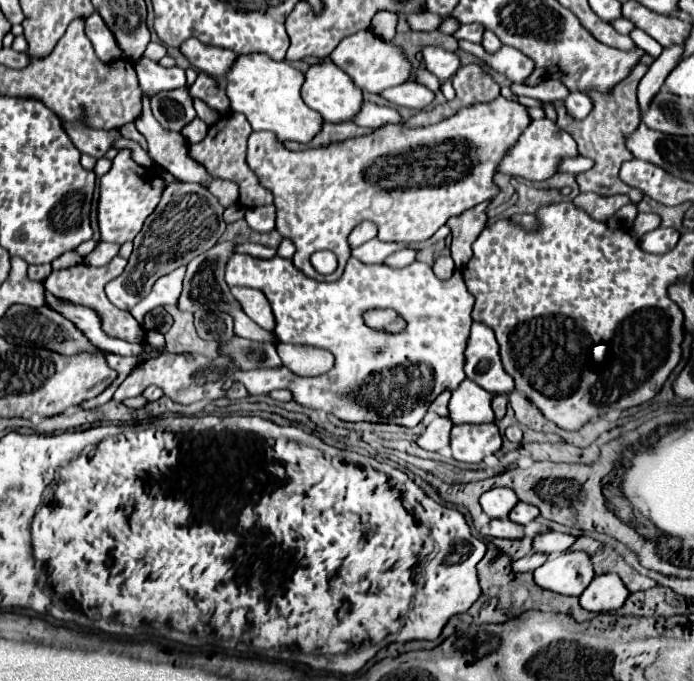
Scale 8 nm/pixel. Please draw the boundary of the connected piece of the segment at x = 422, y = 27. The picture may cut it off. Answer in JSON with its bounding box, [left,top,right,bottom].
[409,13,443,31]

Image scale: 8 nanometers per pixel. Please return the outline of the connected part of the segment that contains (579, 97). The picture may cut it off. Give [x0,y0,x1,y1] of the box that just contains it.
[563,93,591,119]

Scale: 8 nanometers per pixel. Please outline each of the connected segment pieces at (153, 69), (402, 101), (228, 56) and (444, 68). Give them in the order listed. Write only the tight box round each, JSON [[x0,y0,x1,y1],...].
[[135,57,187,99],[381,81,435,111],[181,39,237,77],[421,47,459,79]]

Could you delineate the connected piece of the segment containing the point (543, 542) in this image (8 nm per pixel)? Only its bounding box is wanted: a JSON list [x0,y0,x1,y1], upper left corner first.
[533,531,575,553]

